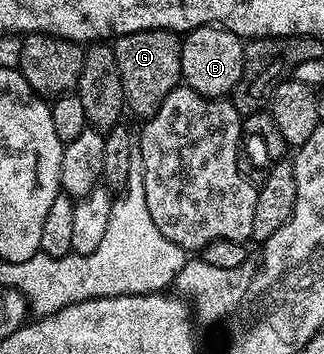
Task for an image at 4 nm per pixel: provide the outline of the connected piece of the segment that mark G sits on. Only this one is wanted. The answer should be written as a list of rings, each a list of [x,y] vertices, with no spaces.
[[[163,28],[140,30],[127,36],[117,37],[112,47],[116,54],[116,66],[120,66],[120,78],[126,95],[126,107],[132,113],[149,118],[160,110],[160,102],[168,98],[172,89],[179,87],[182,80],[180,54],[182,41],[179,33]]]

